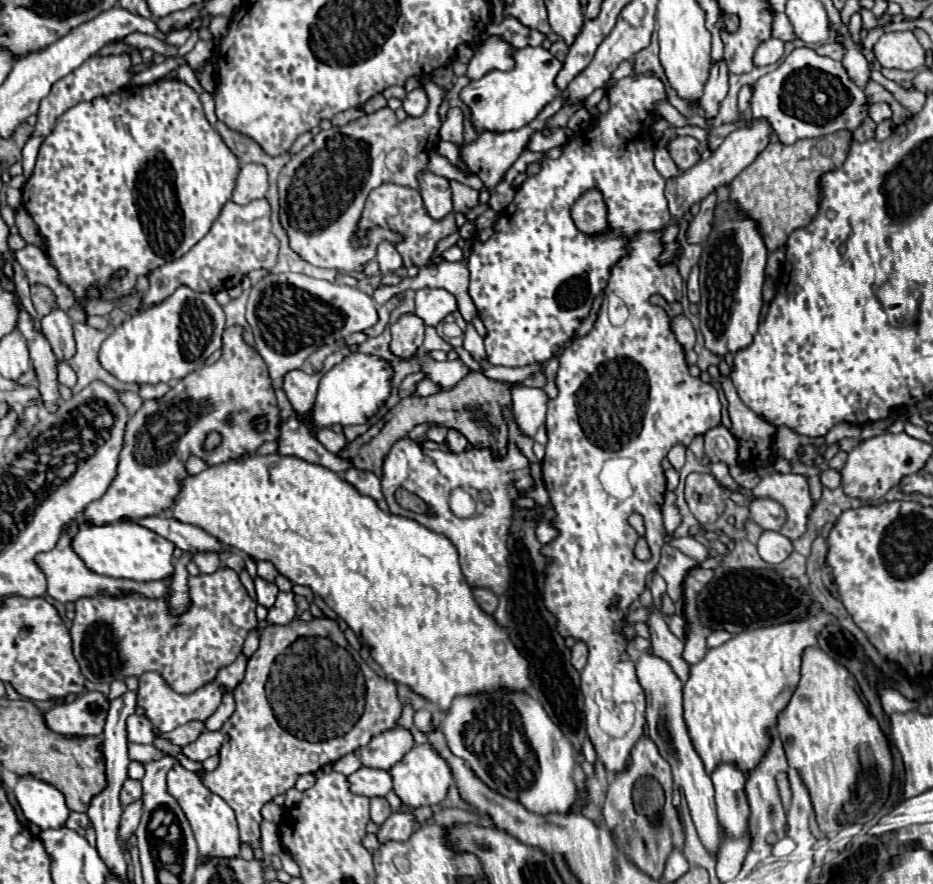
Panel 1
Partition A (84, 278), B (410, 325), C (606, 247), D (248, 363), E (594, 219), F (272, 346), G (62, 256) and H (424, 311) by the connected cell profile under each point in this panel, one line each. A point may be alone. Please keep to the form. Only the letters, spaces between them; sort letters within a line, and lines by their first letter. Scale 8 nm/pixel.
A G
B
C
D
E
F
H

